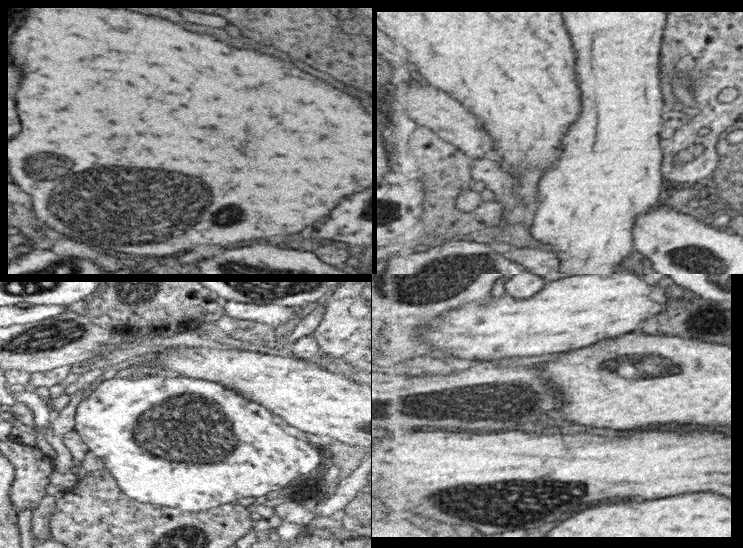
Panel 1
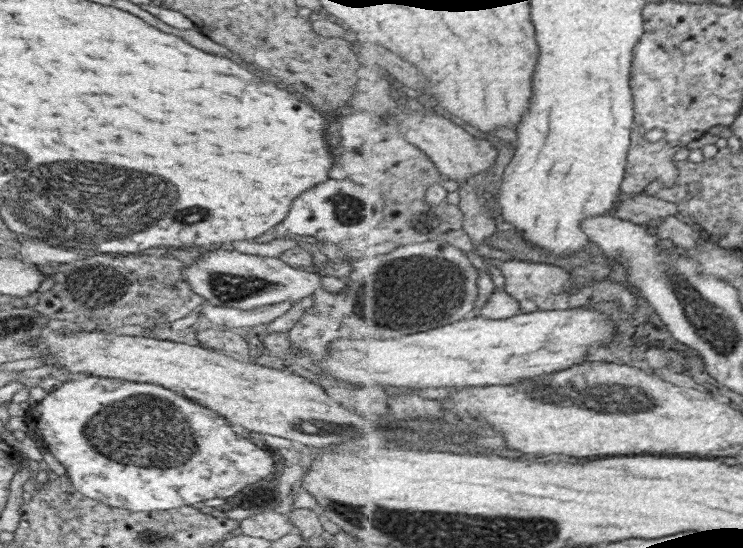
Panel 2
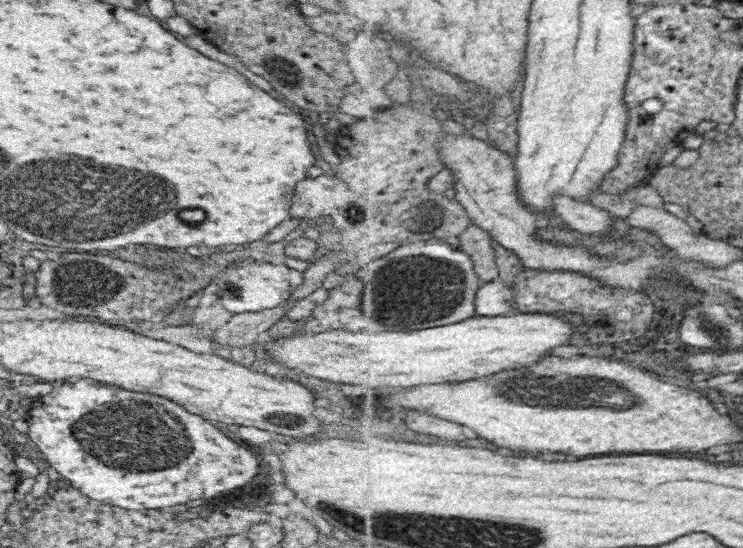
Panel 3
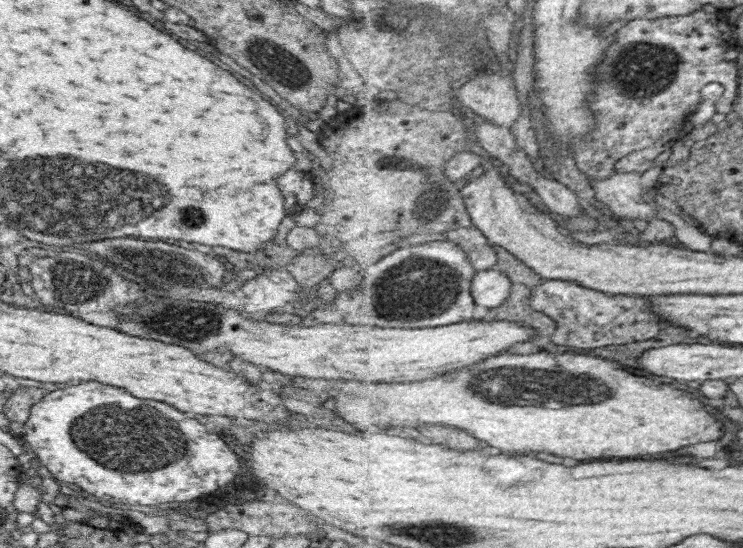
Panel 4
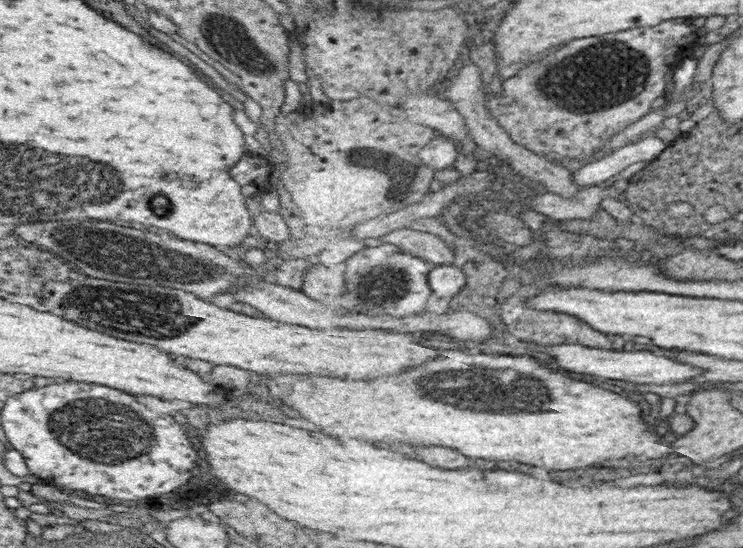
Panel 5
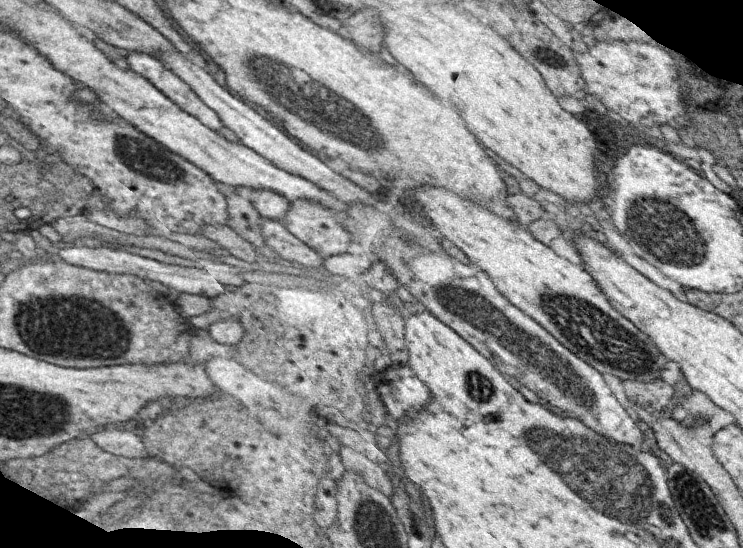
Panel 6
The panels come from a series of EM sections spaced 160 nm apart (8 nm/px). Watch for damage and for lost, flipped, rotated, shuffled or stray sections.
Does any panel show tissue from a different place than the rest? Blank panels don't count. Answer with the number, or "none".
none

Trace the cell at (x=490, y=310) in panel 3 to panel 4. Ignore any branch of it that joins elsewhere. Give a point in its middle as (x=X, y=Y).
(x=490, y=289)

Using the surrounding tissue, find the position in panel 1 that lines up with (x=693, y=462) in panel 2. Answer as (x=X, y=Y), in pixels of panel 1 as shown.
(x=719, y=423)

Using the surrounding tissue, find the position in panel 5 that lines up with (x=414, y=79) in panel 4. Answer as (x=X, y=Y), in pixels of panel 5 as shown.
(x=383, y=78)

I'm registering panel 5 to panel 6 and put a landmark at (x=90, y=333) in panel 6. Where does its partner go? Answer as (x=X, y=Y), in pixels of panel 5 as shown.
(x=563, y=81)

